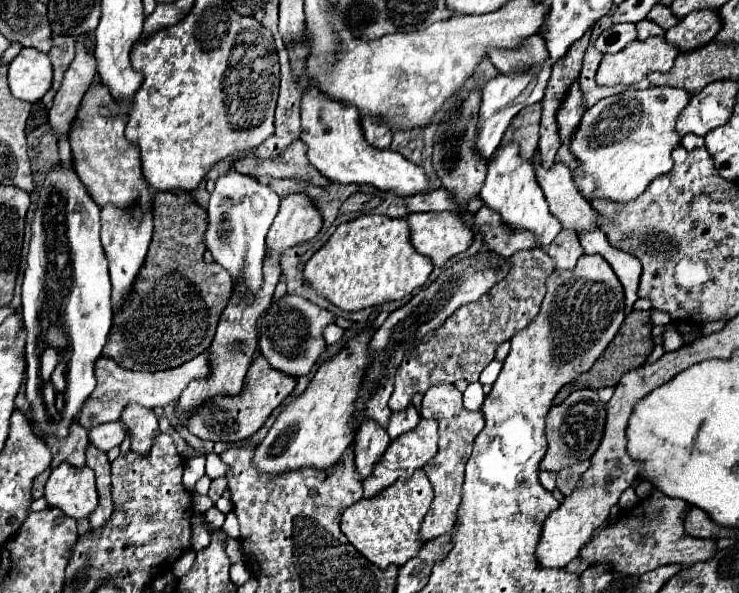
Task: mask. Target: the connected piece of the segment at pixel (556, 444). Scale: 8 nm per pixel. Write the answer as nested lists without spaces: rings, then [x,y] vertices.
[[[576,389],[560,405],[552,407],[546,417],[548,451],[540,463],[542,471],[560,471],[576,461],[590,459],[600,445],[606,421],[606,407],[600,403],[598,393],[592,389]]]

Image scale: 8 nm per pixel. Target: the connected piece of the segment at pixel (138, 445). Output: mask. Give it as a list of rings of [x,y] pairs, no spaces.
[[[134,403],[122,411],[120,421],[132,435],[132,451],[136,451],[138,455],[148,455],[152,449],[152,441],[160,433],[158,417],[154,415],[154,411]]]

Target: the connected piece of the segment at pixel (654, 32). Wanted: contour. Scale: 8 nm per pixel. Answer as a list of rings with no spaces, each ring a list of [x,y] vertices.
[[[648,19],[638,21],[636,27],[638,27],[638,39],[640,39],[640,41],[646,41],[648,37],[662,37],[662,35],[664,35],[664,29],[658,27],[658,25],[654,25],[654,23],[648,21]]]

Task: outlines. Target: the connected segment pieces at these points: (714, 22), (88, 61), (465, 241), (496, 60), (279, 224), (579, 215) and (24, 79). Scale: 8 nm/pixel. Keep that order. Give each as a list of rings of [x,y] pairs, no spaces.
[[[694,11],[680,19],[678,25],[666,31],[664,39],[678,51],[694,51],[708,45],[720,29],[716,11]]]
[[[82,33],[76,37],[76,57],[64,73],[62,85],[54,97],[54,107],[50,109],[48,117],[56,135],[62,135],[70,129],[70,123],[78,113],[80,101],[92,85],[92,77],[98,67],[98,61],[94,57],[94,45],[96,43],[92,33]]]
[[[454,211],[412,213],[406,221],[412,247],[428,257],[434,267],[442,267],[454,255],[466,251],[474,239],[474,231]]]
[[[540,35],[528,37],[520,49],[490,49],[488,55],[500,73],[524,73],[524,69],[542,65],[548,59],[548,51],[544,49],[544,39]]]
[[[288,195],[266,237],[266,255],[284,255],[290,247],[302,245],[316,237],[322,217],[306,195]]]
[[[536,151],[532,165],[536,181],[550,205],[550,213],[564,229],[574,229],[576,233],[590,233],[590,229],[598,229],[596,211],[576,191],[570,169],[562,161],[556,161],[552,167],[544,167],[540,161],[540,151]]]
[[[24,47],[10,63],[10,91],[16,99],[38,101],[52,85],[52,63],[46,53]]]

